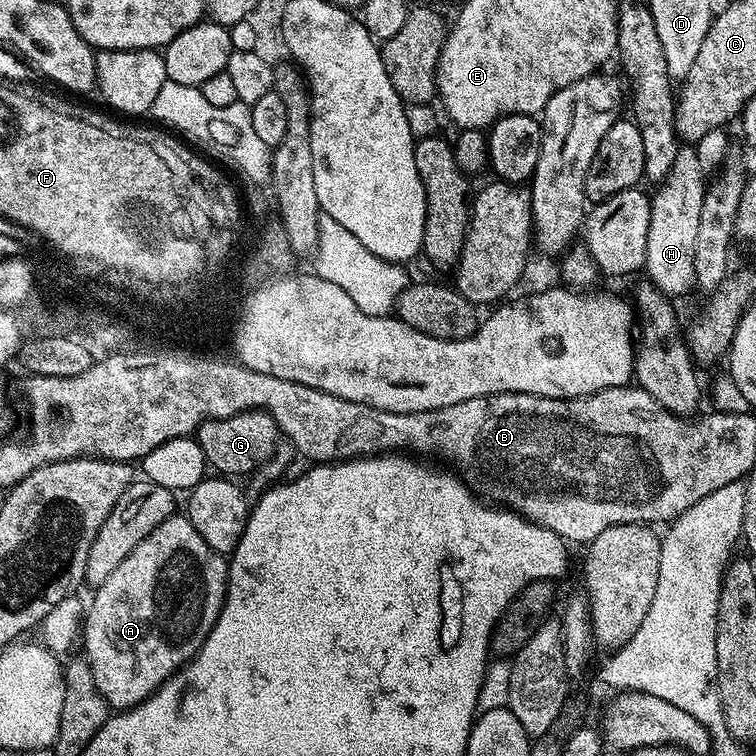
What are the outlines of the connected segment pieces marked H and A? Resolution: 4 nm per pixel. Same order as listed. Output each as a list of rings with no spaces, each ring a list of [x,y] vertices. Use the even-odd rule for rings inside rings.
[[[677,166],[673,168],[671,175],[659,187],[660,193],[654,196],[652,201],[652,213],[650,214],[650,234],[646,240],[646,258],[643,271],[648,272],[651,286],[659,292],[663,292],[669,298],[684,296],[696,283],[694,272],[695,242],[698,241],[698,226],[700,215],[703,213],[703,202],[706,195],[704,179],[706,174],[699,167],[693,167],[692,174],[688,174],[687,167]]]
[[[183,515],[158,525],[139,544],[140,541],[125,555],[101,588],[95,589],[93,596],[96,597],[87,605],[82,625],[83,659],[88,661],[94,684],[112,710],[137,708],[142,701],[159,692],[196,657],[224,609],[225,557],[214,552]]]

